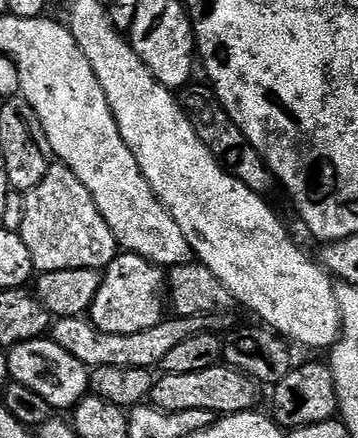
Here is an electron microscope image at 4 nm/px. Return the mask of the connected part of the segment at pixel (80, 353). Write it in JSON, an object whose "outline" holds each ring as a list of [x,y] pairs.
{"outline":[[[86,316],[60,317],[52,324],[49,337],[57,343],[57,347],[69,351],[69,355],[87,366],[88,370],[101,367],[141,367],[154,370],[162,366],[169,351],[174,351],[181,342],[195,333],[204,332],[208,325],[208,318],[205,317],[172,316],[157,323],[157,327],[149,327],[149,331],[137,331],[137,335],[109,335],[98,329]]]}

